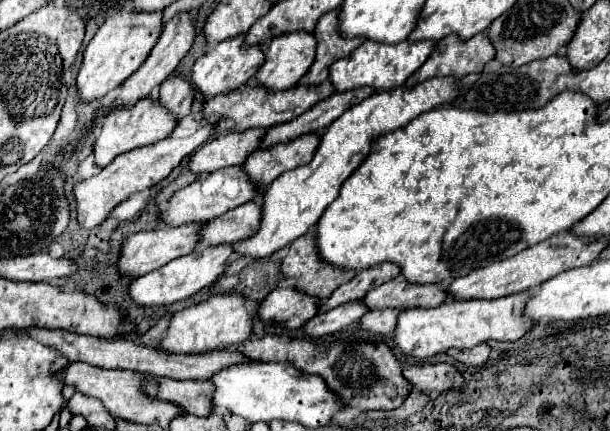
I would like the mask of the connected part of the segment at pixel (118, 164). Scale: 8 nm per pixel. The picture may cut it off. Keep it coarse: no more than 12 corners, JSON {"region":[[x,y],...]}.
{"region":[[213,134],[163,138],[115,158],[75,186],[77,220],[93,228],[131,194],[169,176]]}

